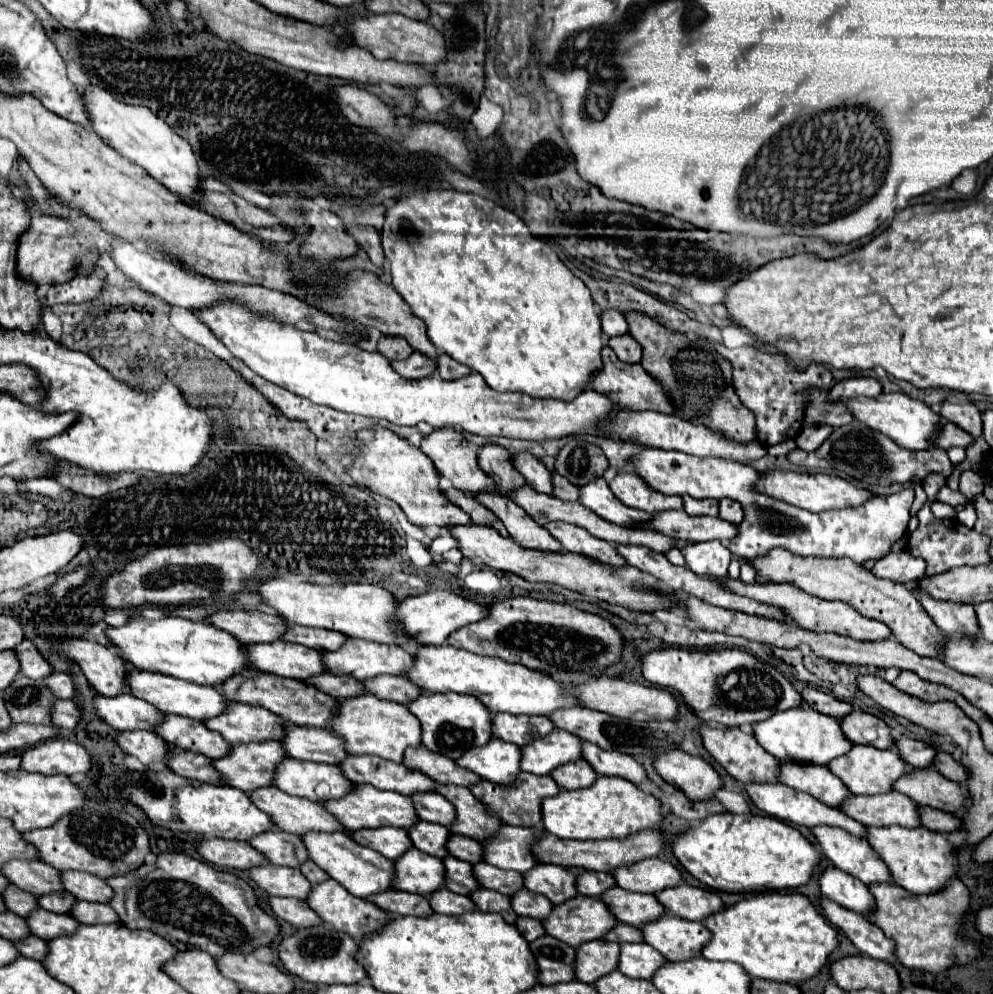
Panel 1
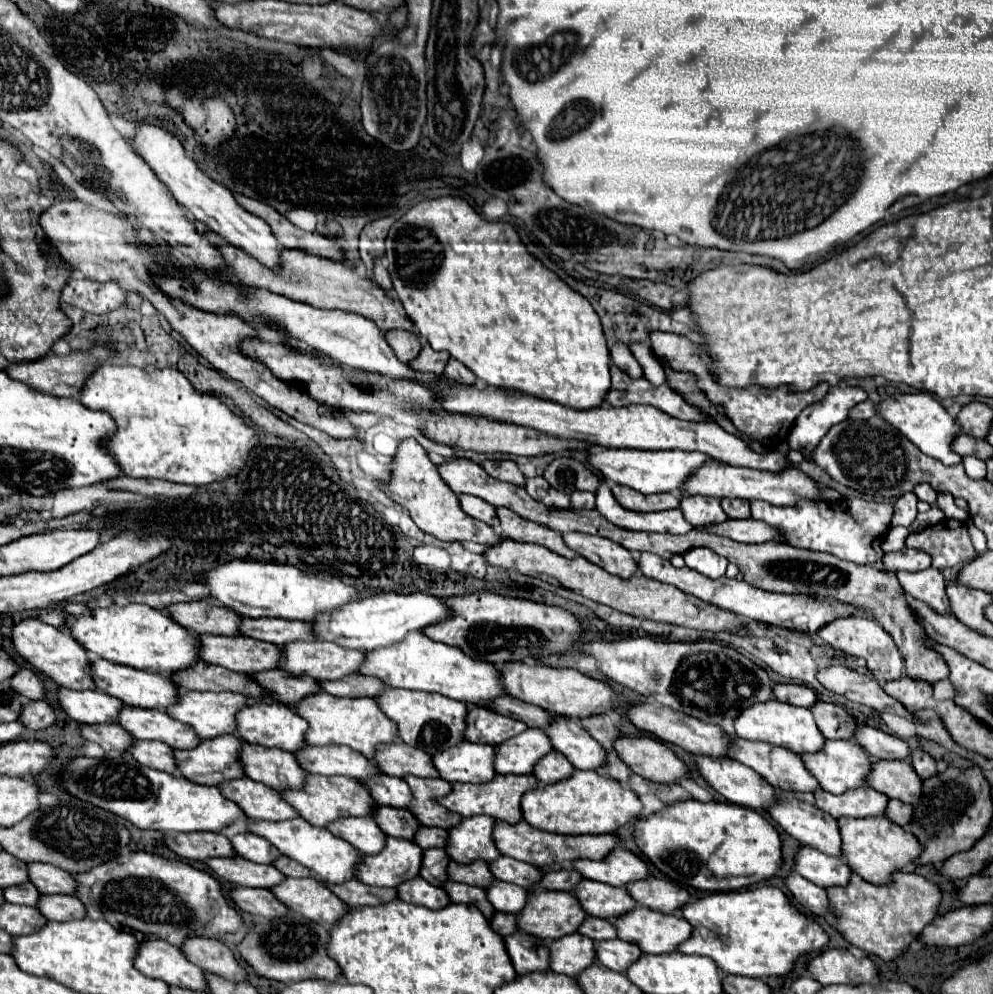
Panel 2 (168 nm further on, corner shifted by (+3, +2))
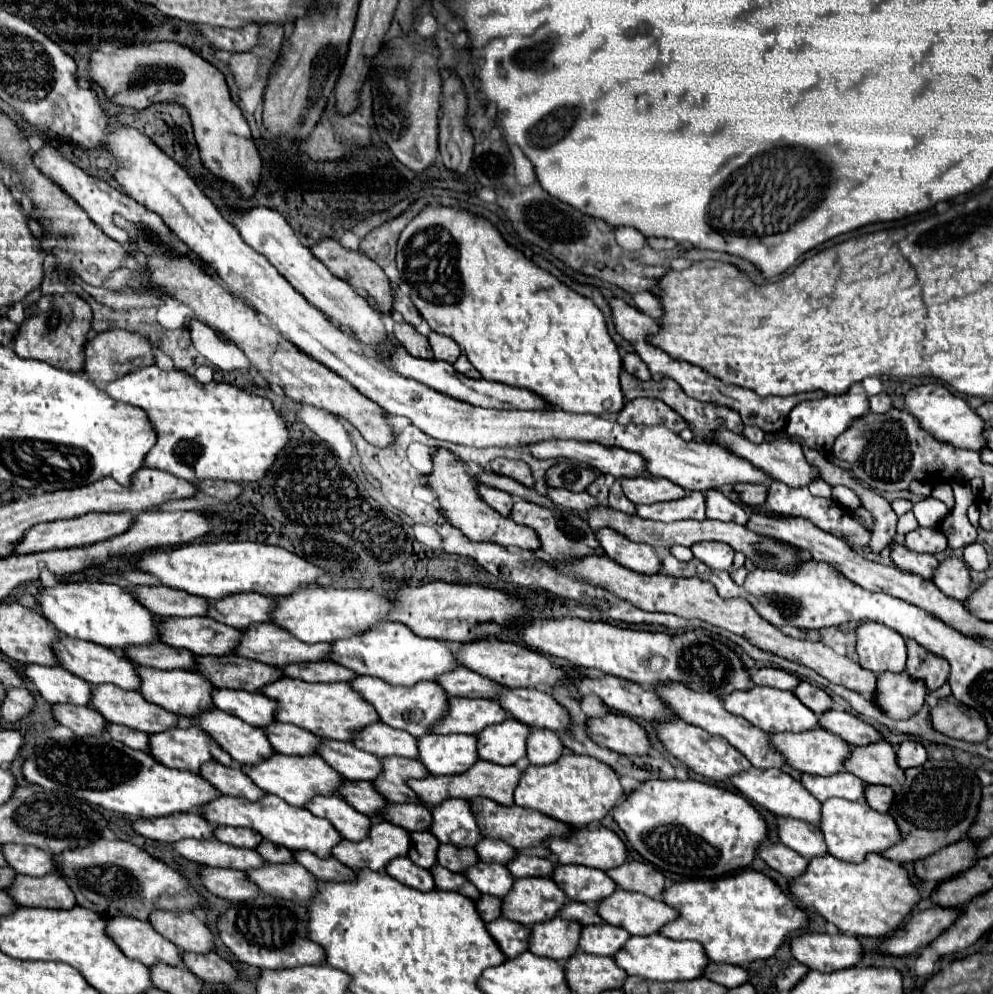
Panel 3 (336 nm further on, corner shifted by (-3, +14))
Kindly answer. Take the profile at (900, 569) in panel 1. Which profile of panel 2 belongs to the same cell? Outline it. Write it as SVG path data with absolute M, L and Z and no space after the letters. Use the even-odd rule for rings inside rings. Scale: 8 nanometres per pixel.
M903 547L901 551L895 553L885 553L883 555L883 565L887 571L923 571L931 567L931 557L923 551Z

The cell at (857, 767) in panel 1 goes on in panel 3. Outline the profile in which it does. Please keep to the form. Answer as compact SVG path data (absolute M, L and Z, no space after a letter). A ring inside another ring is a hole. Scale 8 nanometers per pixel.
M821 727L803 731L803 733L769 733L769 739L771 739L771 747L775 747L783 755L783 759L789 767L793 767L801 773L811 773L811 775L839 773L843 769L843 761L849 755L849 749L851 749L841 737L829 733Z

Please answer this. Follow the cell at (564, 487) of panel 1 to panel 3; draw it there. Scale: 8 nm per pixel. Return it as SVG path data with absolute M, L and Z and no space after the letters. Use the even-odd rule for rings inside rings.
M599 475L599 477L587 487L587 493L591 493L591 495L599 501L599 505L607 505L607 493L609 493L609 489L607 489L607 485L605 485L605 477Z

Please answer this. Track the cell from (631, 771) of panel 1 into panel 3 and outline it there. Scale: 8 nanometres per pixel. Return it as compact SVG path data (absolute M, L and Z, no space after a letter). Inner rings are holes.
M507 689L499 691L497 703L517 721L529 727L545 727L555 733L569 729L567 711L547 693L535 689Z

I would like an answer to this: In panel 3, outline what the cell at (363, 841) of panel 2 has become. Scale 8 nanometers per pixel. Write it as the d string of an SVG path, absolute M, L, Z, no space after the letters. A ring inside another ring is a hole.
M315 797L307 809L327 819L343 839L347 841L361 841L367 837L367 831L371 827L371 819L359 811L355 811L345 799L341 797Z

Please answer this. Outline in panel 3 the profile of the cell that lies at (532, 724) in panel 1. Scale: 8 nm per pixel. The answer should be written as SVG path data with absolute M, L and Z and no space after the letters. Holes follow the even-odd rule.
M449 697L447 717L431 733L467 733L477 735L481 729L505 721L509 715L491 699Z

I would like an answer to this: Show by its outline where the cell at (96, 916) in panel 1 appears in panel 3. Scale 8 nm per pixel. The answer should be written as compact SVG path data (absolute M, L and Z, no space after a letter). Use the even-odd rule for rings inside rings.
M49 873L47 877L19 875L19 879L15 879L5 891L19 907L71 909L75 905L73 891L65 879L55 873Z

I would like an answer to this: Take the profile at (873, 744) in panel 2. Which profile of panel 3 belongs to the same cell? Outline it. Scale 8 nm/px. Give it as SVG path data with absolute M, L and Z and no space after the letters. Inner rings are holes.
M837 709L825 711L819 717L819 727L827 729L829 733L837 733L849 745L869 745L871 741L883 739L879 731L863 723L859 717L849 715L845 711L837 711Z

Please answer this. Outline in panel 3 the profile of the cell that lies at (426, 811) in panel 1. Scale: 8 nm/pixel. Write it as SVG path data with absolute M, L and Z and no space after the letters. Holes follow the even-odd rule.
M323 739L323 747L319 745L319 753L323 761L329 761L337 773L345 779L365 779L373 781L381 773L381 761L365 751L359 751L349 741L327 741Z

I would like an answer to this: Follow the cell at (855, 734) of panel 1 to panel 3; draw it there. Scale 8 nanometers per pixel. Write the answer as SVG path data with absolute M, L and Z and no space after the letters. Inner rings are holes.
M801 681L801 683L795 687L793 693L795 693L795 697L799 697L799 701L801 701L805 707L809 707L815 715L819 715L819 713L823 713L825 709L831 707L829 695L827 695L823 689L819 689L817 685L811 685L809 681Z

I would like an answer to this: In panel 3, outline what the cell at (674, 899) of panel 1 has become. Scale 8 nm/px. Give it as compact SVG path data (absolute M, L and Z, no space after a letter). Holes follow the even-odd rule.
M625 861L617 869L605 871L617 885L617 889L637 891L653 899L661 899L665 889L665 877L649 863Z

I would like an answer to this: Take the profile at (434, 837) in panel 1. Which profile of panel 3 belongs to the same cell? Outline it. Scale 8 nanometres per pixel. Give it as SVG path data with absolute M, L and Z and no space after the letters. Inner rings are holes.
M347 781L337 795L347 799L353 809L359 809L367 817L377 815L387 805L387 801L373 789L369 781Z

